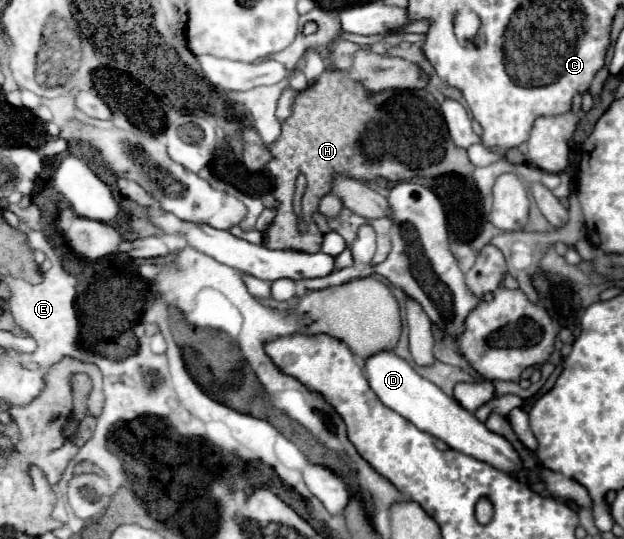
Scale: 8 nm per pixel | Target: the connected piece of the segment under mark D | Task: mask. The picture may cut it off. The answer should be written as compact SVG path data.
M380 351L370 355L364 361L364 371L370 389L378 395L378 399L390 407L392 411L400 413L408 421L412 421L420 431L426 431L438 439L442 439L446 445L450 445L456 451L462 451L470 457L476 457L500 471L516 471L520 469L520 457L514 451L514 447L496 433L490 433L484 423L480 423L470 411L460 407L452 397L448 397L442 389L438 389L434 383L420 377L406 359L396 355L394 351Z

